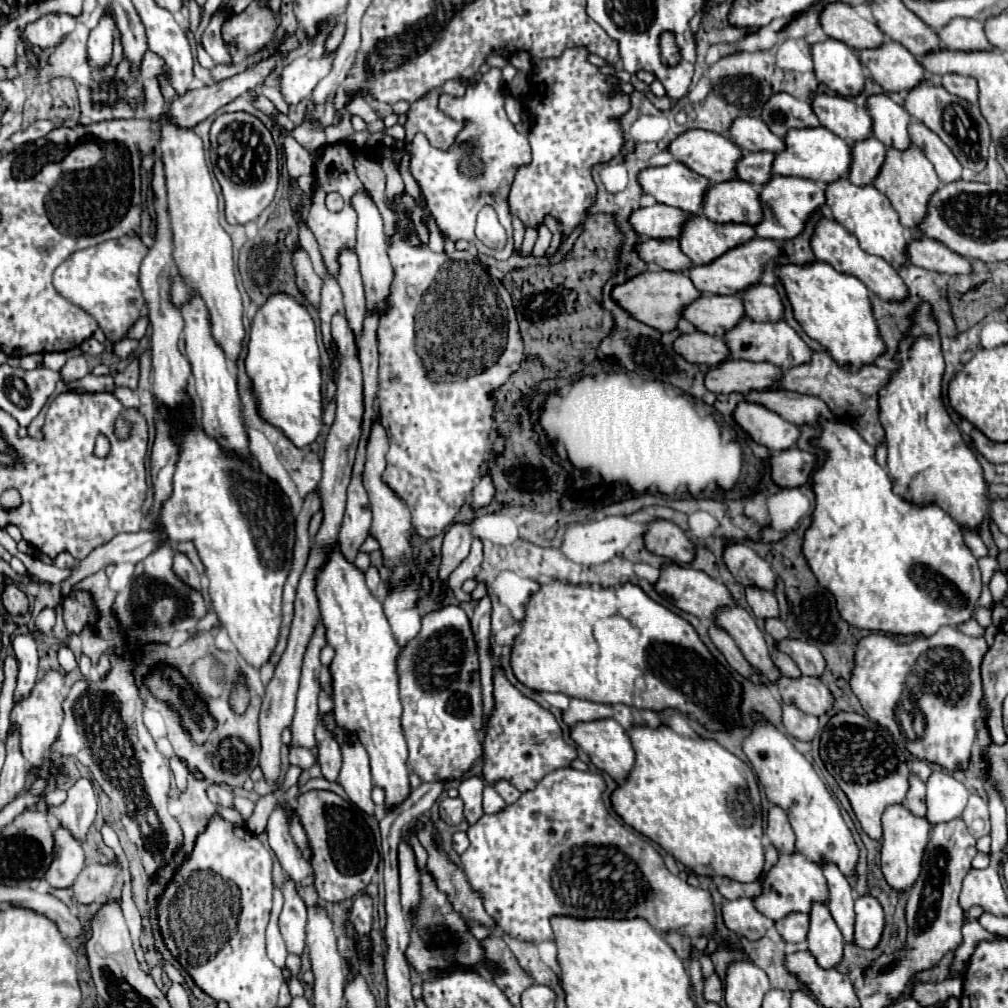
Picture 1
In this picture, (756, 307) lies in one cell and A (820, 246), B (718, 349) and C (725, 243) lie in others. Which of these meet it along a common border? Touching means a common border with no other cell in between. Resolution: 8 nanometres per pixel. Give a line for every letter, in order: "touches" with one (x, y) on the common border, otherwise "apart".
A: apart
B: apart
C: apart

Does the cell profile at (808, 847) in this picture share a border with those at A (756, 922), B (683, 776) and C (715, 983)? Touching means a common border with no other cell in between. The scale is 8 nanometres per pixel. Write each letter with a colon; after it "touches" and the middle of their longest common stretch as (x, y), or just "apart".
A: apart
B: touches (757, 780)
C: apart

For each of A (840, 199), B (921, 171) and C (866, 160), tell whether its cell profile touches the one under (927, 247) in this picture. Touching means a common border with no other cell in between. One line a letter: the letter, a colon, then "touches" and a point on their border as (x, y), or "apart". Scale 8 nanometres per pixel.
A: touches (907, 253)
B: touches (917, 239)
C: apart

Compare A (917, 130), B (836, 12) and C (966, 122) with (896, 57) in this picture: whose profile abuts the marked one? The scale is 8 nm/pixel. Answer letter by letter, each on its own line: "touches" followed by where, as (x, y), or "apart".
A: apart
B: touches (873, 48)
C: touches (920, 84)

